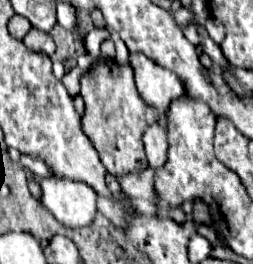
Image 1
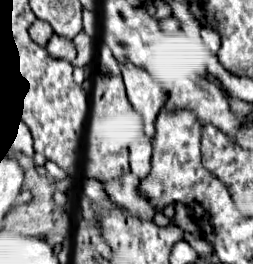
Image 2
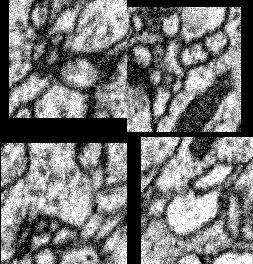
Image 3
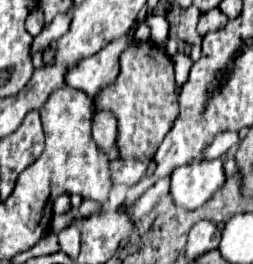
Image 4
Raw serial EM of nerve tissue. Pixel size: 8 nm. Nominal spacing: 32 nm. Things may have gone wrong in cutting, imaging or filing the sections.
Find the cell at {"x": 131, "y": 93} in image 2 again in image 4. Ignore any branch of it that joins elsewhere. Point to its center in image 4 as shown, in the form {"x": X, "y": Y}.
{"x": 91, "y": 75}

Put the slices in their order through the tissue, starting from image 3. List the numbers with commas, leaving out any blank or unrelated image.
3, 4, 1, 2

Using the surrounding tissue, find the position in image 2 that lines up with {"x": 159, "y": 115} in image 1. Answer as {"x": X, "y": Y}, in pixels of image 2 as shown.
{"x": 146, "y": 122}

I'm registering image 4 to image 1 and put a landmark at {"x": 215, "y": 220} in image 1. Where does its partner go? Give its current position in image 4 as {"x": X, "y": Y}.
{"x": 49, "y": 213}

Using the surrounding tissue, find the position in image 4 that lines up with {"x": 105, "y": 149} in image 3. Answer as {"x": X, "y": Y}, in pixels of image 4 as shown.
{"x": 119, "y": 122}

